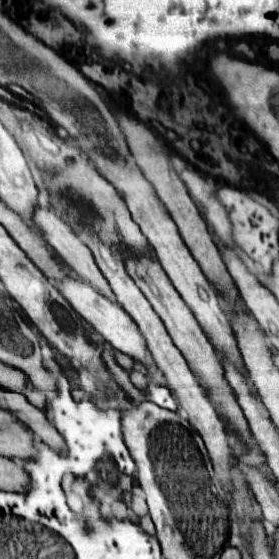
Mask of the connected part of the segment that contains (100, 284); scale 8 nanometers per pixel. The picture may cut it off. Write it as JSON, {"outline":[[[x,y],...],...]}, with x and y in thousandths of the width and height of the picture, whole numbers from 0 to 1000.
{"outline":[[[122,372],[122,401],[136,415],[151,415],[165,436],[301,501],[315,504],[344,522],[401,537],[394,508],[380,508],[366,487],[351,487],[351,476],[337,472],[337,458],[323,458],[323,447],[308,436],[287,433],[287,426],[258,415],[258,408],[222,397],[179,372]]]}

